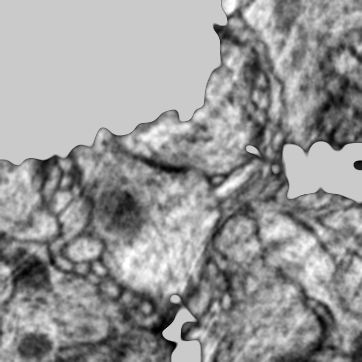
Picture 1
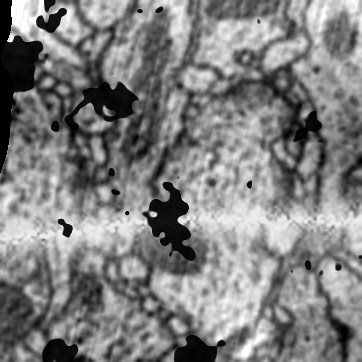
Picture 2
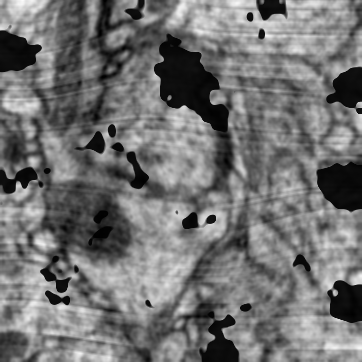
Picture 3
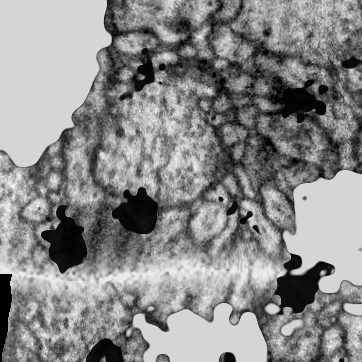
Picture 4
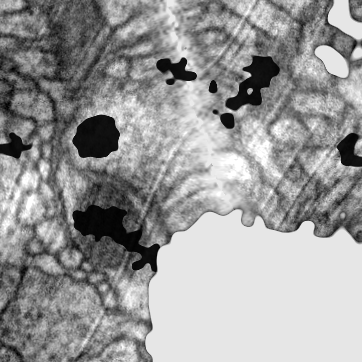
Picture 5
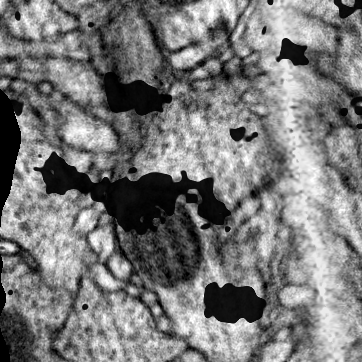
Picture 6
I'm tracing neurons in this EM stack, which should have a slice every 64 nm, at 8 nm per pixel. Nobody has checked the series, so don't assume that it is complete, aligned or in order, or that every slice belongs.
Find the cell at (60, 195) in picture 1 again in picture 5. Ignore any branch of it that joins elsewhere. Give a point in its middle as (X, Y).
(32, 210)

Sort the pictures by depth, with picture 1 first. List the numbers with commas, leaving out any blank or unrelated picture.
1, 2, 3, 4, 6, 5

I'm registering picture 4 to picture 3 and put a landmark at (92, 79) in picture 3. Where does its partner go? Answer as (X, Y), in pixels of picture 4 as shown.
(105, 82)

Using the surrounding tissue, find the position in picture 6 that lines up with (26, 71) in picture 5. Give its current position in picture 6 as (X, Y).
(80, 99)

